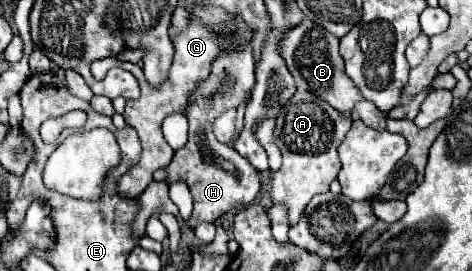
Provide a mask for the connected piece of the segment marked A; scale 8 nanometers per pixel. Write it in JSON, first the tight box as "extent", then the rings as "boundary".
{"extent":[273,91,353,225],"boundary":[[[297,91],[295,97],[283,107],[279,123],[273,131],[275,143],[283,155],[281,169],[273,175],[273,203],[281,203],[287,207],[289,225],[297,225],[305,213],[307,203],[319,195],[329,191],[329,183],[337,179],[339,173],[339,157],[337,147],[347,135],[353,119],[351,115],[343,115],[341,111],[333,109],[329,103],[311,95],[311,91]]]}

